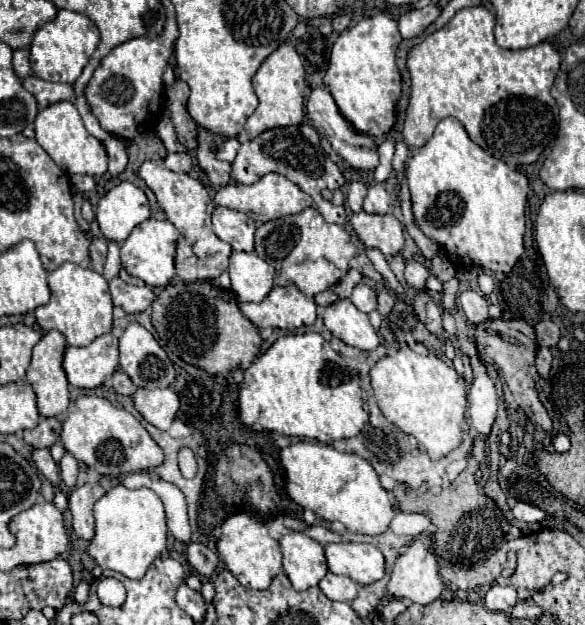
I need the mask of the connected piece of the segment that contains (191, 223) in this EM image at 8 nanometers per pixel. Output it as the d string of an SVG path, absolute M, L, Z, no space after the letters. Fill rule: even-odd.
M144 162L140 166L140 178L152 188L158 204L166 212L166 218L178 228L180 240L176 248L176 272L184 282L204 282L220 276L228 268L230 244L222 242L210 224L210 216L214 212L214 202L208 190L200 184L200 180L188 174L176 174L164 166L164 162Z

